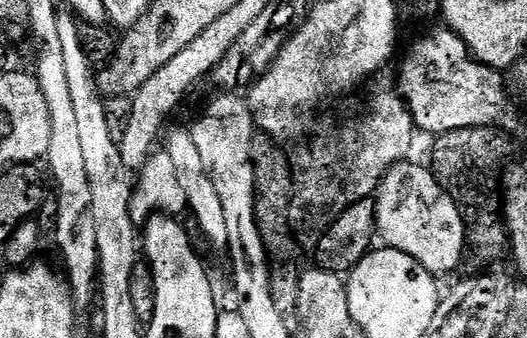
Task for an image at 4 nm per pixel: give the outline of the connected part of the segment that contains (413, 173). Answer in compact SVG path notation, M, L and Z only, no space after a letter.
M396 164L381 180L377 201L377 236L386 248L394 248L419 262L434 277L453 272L463 264L465 223L453 197L441 189L432 171L423 166Z

